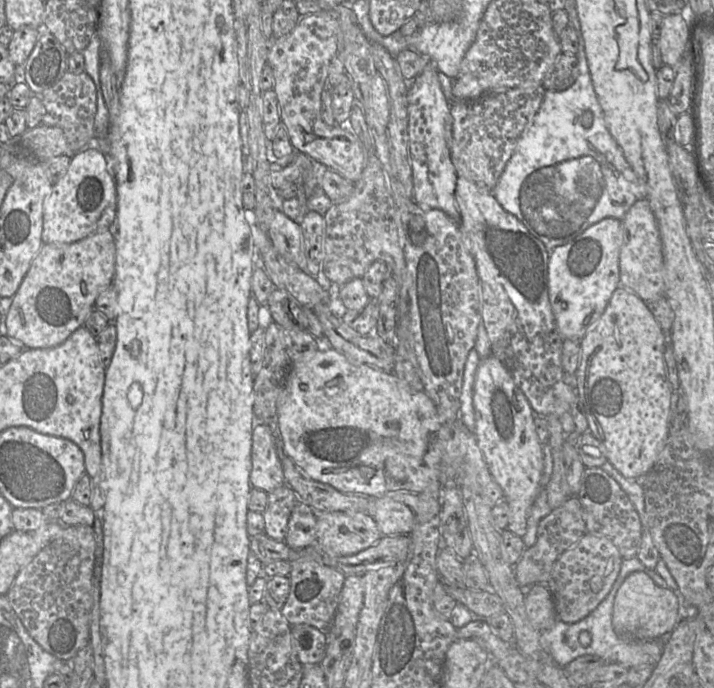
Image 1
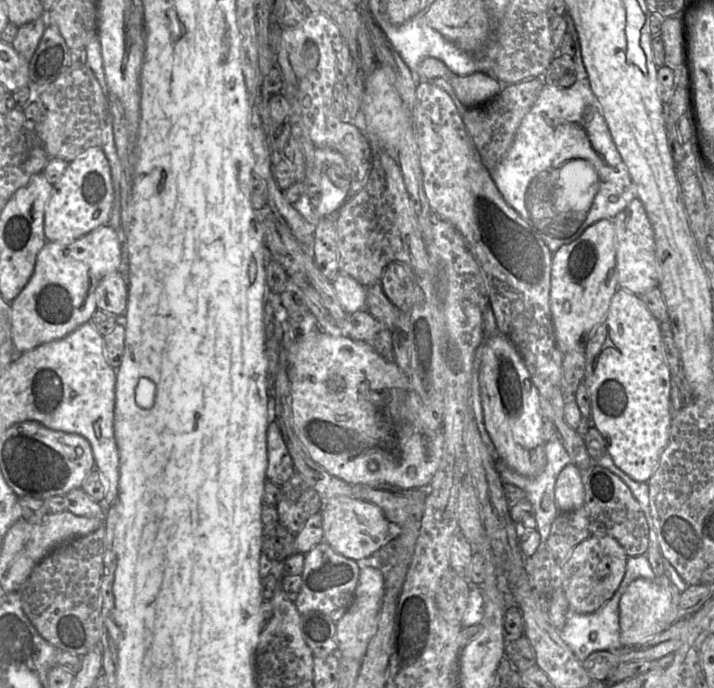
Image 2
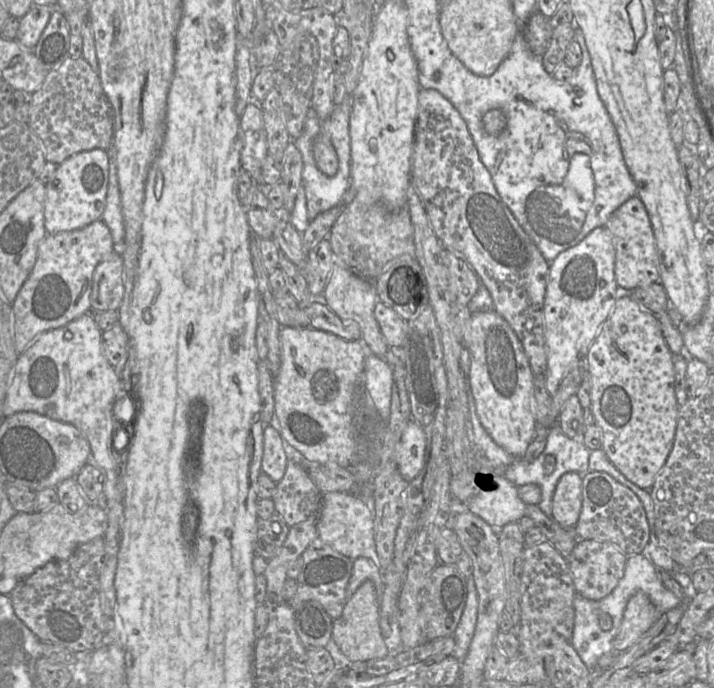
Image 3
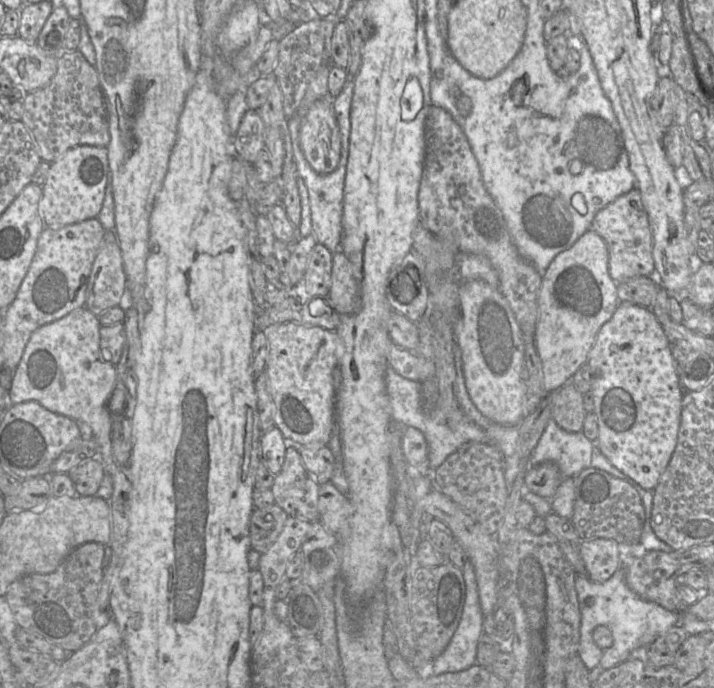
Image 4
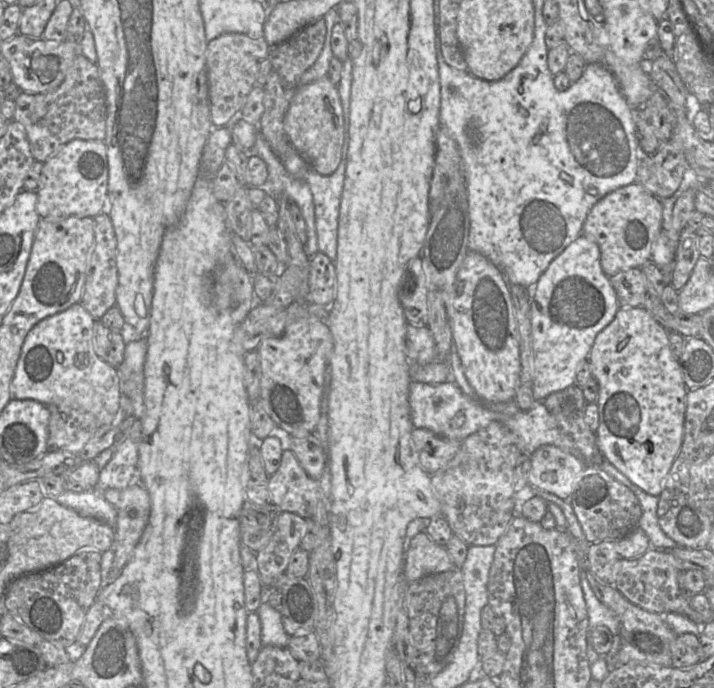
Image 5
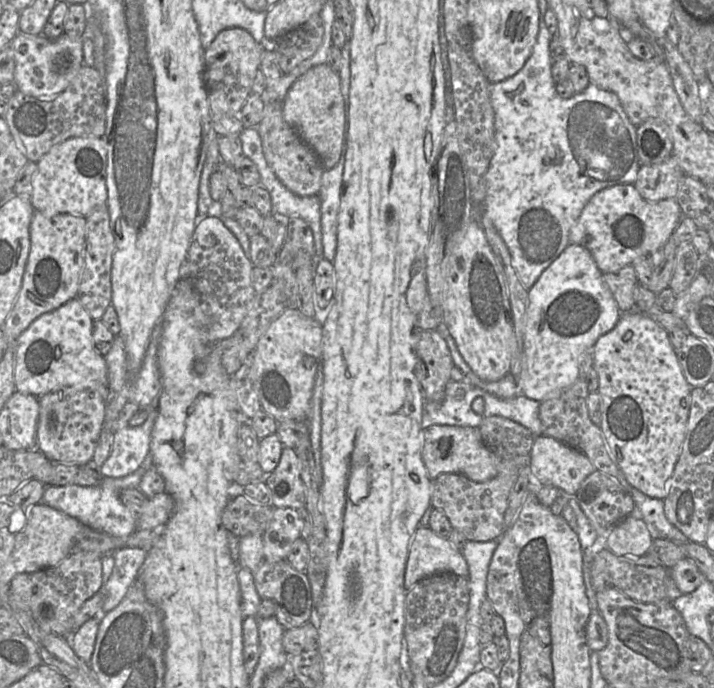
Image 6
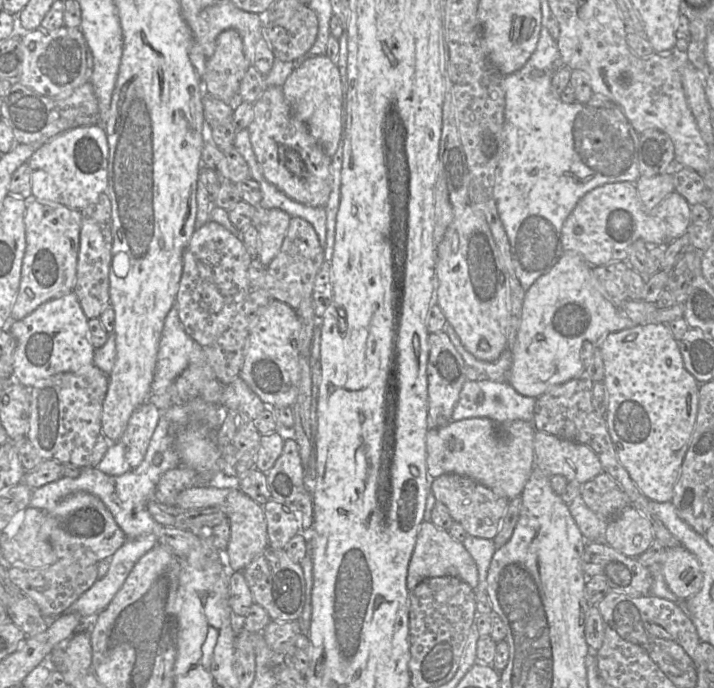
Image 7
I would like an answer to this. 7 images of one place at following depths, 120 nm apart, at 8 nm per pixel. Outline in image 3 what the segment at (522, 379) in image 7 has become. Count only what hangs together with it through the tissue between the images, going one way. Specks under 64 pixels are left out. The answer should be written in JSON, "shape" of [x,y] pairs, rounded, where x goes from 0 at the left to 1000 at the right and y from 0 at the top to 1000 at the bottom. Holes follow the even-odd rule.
{"shape":[[[843,328],[829,334],[808,356],[787,365],[770,382],[762,465],[766,509],[763,558],[772,577],[797,536],[819,531],[825,504],[871,424],[861,404],[861,378],[859,340]]]}

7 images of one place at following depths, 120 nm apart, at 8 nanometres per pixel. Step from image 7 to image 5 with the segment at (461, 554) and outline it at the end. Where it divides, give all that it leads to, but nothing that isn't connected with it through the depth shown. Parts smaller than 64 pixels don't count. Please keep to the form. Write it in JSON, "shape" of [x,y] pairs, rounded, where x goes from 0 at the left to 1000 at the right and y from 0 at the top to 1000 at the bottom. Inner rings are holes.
{"shape":[[[597,772],[574,785],[564,821],[564,839],[576,847],[601,833],[622,831],[637,824],[625,795],[608,788]]]}

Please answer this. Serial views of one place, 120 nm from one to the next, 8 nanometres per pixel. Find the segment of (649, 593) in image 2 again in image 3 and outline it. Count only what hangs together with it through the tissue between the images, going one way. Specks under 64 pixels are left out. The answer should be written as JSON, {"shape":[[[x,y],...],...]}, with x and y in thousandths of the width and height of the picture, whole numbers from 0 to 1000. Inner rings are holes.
{"shape":[[[901,860],[889,862],[880,874],[866,922],[859,930],[857,946],[874,948],[912,913],[922,900],[922,890]]]}

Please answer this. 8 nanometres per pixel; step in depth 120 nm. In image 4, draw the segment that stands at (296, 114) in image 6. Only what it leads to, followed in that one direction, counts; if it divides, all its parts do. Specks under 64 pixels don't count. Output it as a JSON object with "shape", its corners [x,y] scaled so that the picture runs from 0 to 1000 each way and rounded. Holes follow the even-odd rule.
{"shape":[[[462,140],[443,147],[424,170],[419,203],[423,221],[447,253],[462,253],[475,240],[478,195]]]}

